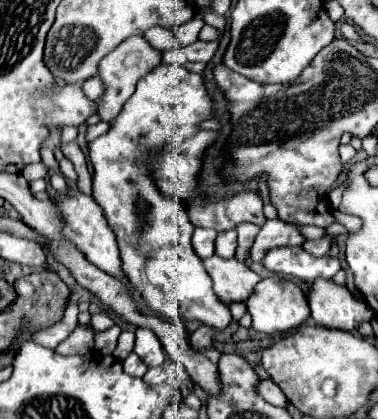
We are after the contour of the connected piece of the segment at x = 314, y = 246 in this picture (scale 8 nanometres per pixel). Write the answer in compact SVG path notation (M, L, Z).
M322 236L318 240L306 240L304 242L304 250L308 250L308 254L312 254L314 258L324 258L330 254L330 246L332 246L332 238L330 236Z

